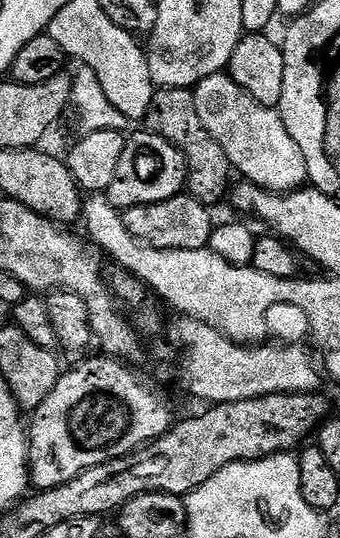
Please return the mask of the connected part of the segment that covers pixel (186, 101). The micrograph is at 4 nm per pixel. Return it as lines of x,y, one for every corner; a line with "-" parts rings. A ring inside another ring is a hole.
161,88
155,93
151,105
147,110
145,121
146,131
165,138
181,154
187,163
187,186
186,191
195,196
208,206
224,203
229,189
232,187
233,169
229,158
225,158
225,150
217,146
213,134
205,130
201,118
197,114
197,102
195,93
190,88

